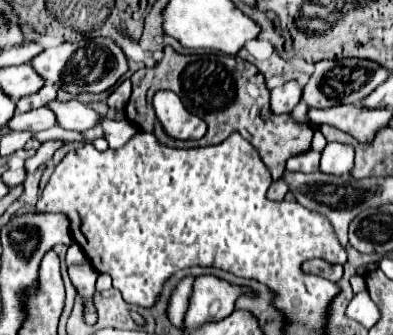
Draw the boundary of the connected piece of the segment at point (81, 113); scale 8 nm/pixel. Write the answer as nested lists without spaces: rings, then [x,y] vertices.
[[[53,100],[47,106],[49,110],[53,110],[53,114],[57,114],[57,124],[65,130],[83,132],[99,122],[99,114],[77,100],[69,100],[69,102]]]

